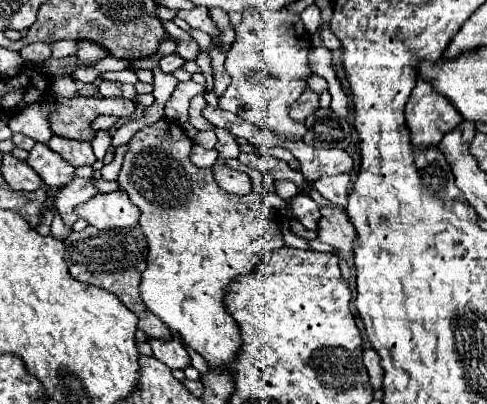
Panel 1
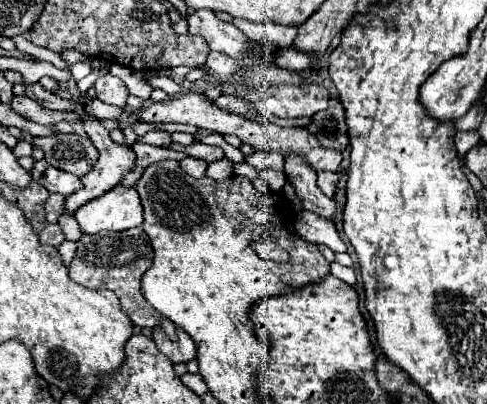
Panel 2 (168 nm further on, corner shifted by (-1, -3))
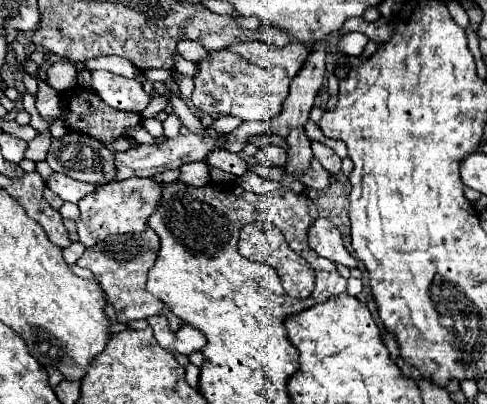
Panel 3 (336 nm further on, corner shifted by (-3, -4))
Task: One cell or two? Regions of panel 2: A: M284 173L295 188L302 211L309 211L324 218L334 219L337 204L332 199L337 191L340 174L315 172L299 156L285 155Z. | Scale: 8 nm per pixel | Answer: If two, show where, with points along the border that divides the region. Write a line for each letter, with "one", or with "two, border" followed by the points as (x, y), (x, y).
A: two, border (317, 172), (316, 185), (331, 198)

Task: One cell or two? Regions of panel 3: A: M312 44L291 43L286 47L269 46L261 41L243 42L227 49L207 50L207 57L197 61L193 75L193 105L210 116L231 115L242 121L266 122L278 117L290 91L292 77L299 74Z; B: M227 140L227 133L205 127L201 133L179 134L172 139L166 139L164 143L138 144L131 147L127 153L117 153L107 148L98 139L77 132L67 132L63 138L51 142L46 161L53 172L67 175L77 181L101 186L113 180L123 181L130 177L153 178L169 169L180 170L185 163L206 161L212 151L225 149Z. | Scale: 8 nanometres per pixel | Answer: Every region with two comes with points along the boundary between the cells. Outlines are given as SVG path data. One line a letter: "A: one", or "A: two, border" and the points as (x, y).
A: two, border (227, 48), (259, 66), (269, 67), (271, 65), (278, 65), (291, 78)
B: two, border (117, 153), (114, 156), (116, 179)

